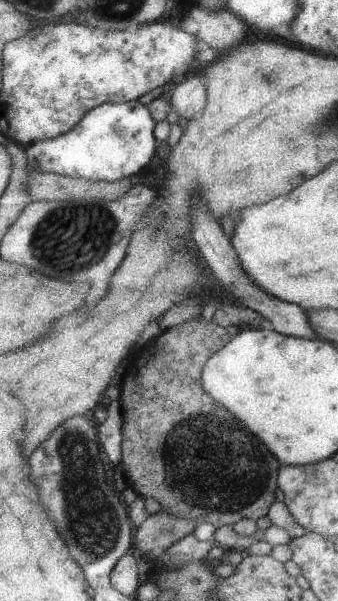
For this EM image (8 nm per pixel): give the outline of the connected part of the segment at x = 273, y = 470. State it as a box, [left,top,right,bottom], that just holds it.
[119,317,282,528]

